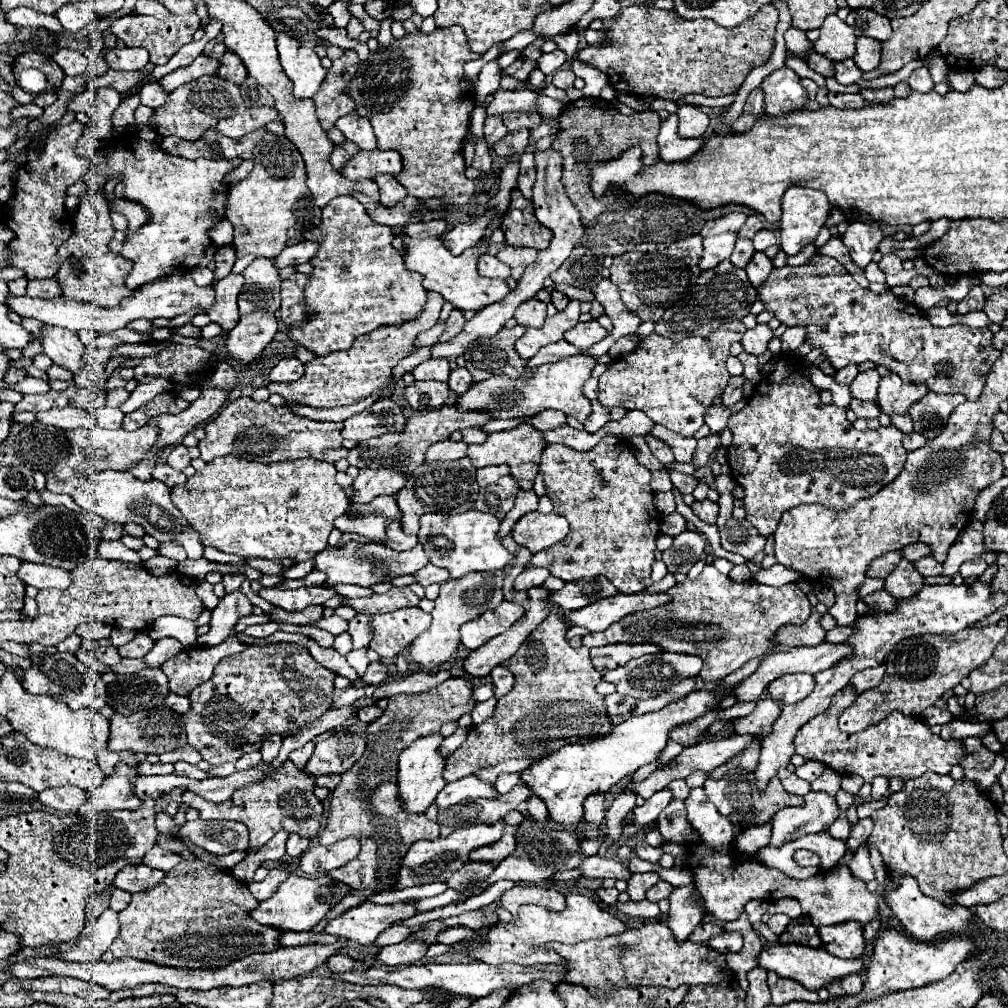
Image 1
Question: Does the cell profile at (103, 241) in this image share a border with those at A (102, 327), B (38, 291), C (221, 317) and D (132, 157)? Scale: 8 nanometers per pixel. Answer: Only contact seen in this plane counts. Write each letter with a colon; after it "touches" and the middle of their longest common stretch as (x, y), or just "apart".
A: touches (96, 303)
B: touches (60, 284)
C: apart
D: touches (129, 272)

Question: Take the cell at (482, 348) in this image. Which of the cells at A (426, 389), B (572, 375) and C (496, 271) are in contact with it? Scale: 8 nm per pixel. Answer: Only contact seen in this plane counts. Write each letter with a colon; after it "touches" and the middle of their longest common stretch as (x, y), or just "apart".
A: apart
B: touches (501, 374)
C: apart

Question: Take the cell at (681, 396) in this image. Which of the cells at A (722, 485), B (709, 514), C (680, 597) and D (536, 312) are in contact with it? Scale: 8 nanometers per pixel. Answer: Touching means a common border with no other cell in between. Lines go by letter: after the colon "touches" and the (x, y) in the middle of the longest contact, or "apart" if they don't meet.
A: apart
B: apart
C: apart
D: apart

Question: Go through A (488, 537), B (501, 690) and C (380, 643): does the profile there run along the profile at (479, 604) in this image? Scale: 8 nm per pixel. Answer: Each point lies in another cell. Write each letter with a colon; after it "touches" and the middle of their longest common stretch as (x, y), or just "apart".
A: touches (476, 571)
B: apart
C: touches (420, 633)

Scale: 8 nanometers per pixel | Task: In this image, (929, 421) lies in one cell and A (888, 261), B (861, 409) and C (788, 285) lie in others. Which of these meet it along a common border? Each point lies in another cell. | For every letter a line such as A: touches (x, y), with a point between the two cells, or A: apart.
A: apart
B: apart
C: touches (949, 393)

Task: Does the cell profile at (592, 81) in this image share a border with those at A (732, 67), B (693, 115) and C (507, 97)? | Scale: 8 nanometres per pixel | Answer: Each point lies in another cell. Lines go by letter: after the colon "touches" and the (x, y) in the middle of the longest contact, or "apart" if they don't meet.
A: touches (594, 67)
B: apart
C: apart

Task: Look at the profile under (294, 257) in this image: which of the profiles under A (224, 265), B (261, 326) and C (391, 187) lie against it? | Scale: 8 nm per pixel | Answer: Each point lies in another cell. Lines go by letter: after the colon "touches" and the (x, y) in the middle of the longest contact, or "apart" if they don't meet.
A: apart
B: apart
C: apart

